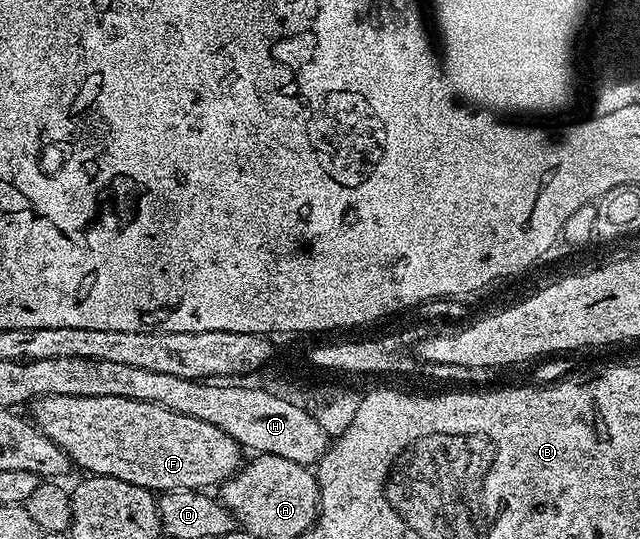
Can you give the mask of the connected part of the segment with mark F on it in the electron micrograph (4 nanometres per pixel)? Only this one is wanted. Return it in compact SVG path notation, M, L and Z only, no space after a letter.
M48 394L42 398L33 399L31 409L33 409L33 414L31 413L33 425L43 432L43 436L47 436L47 440L51 440L55 444L59 444L59 448L63 448L63 452L69 457L70 463L74 467L82 466L85 472L93 476L102 474L108 478L127 480L127 484L141 486L144 490L168 492L170 490L205 490L206 488L217 488L220 487L222 482L226 482L235 471L240 470L243 465L243 457L241 458L241 454L243 455L242 447L238 446L234 438L227 436L227 432L215 428L215 424L207 424L207 420L195 420L191 416L183 416L179 412L171 412L159 404L140 402L139 400L127 400L123 396L55 396L54 394Z

